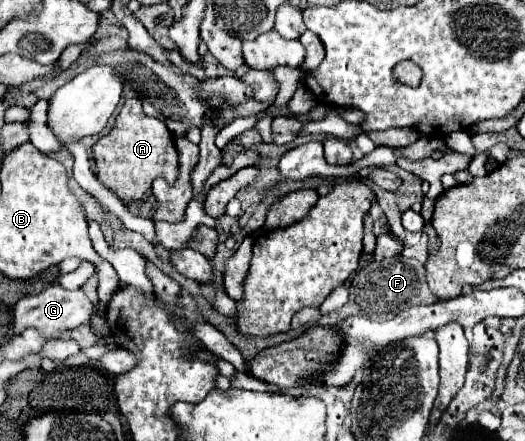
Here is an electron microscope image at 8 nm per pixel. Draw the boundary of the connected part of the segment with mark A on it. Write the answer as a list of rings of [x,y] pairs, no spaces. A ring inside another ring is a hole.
[[[127,99],[127,103],[123,103],[111,133],[93,145],[93,157],[97,163],[97,179],[125,203],[141,201],[157,177],[163,177],[169,185],[173,185],[179,171],[173,135],[159,119],[143,113],[139,99]]]

